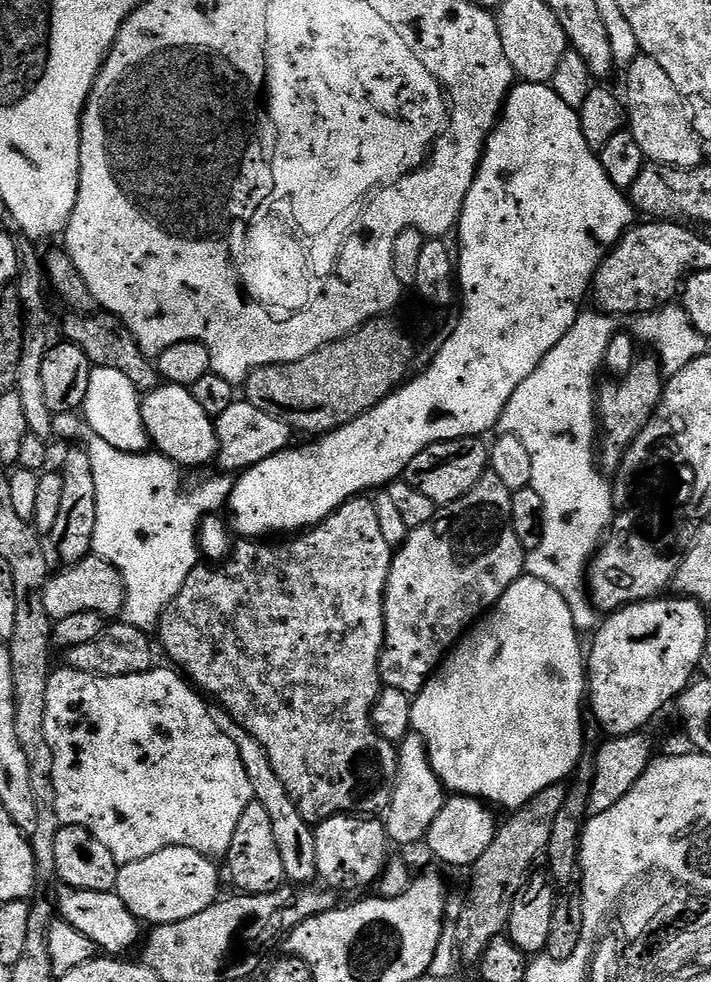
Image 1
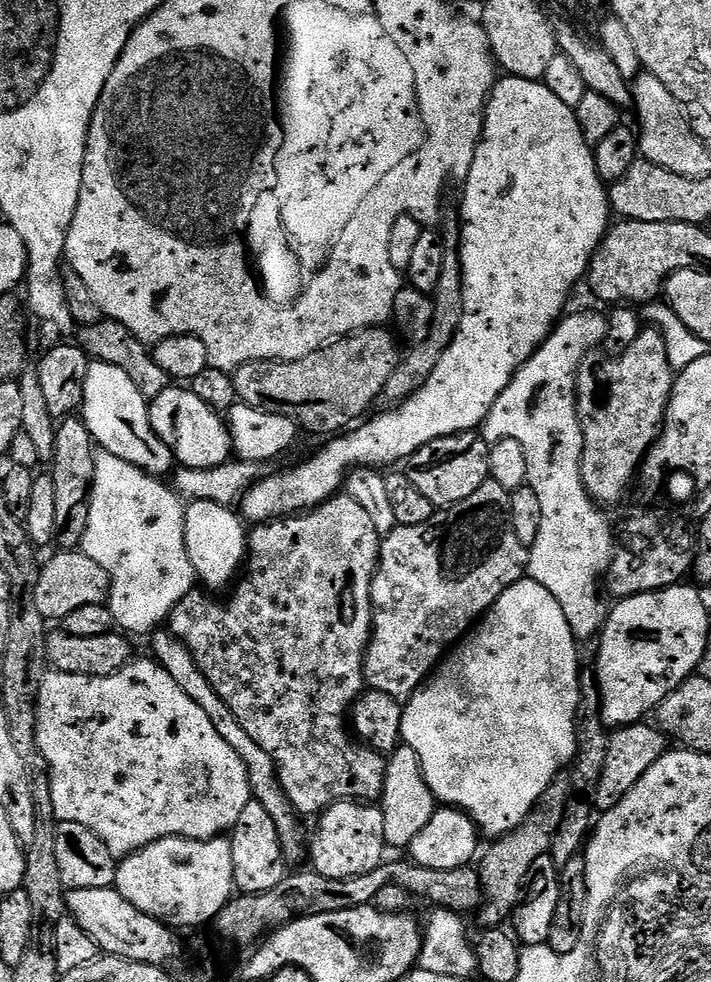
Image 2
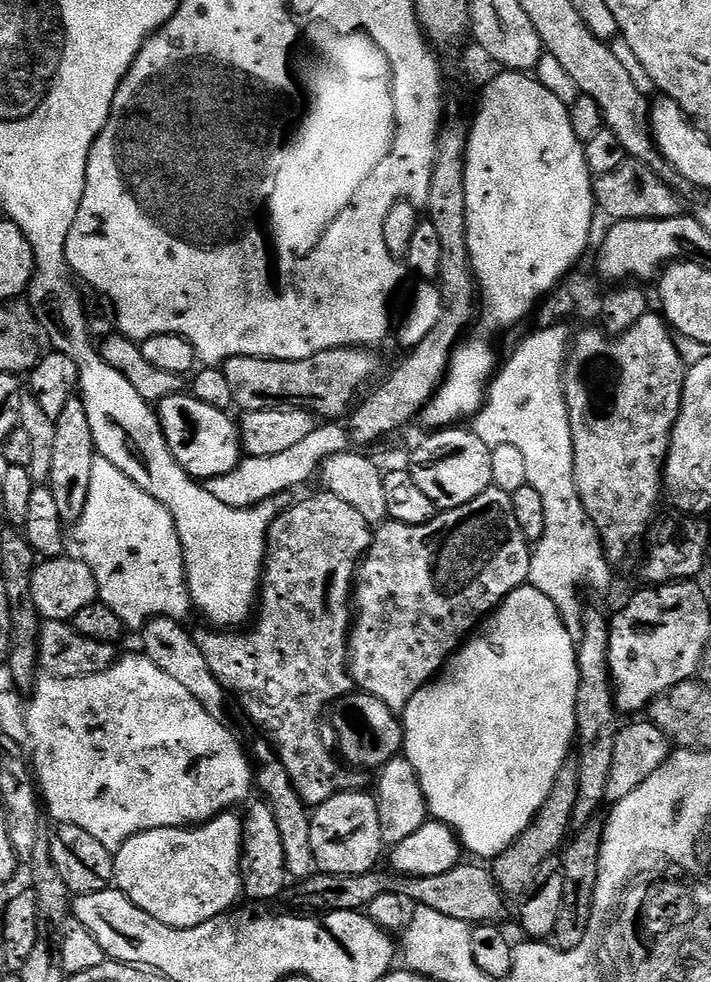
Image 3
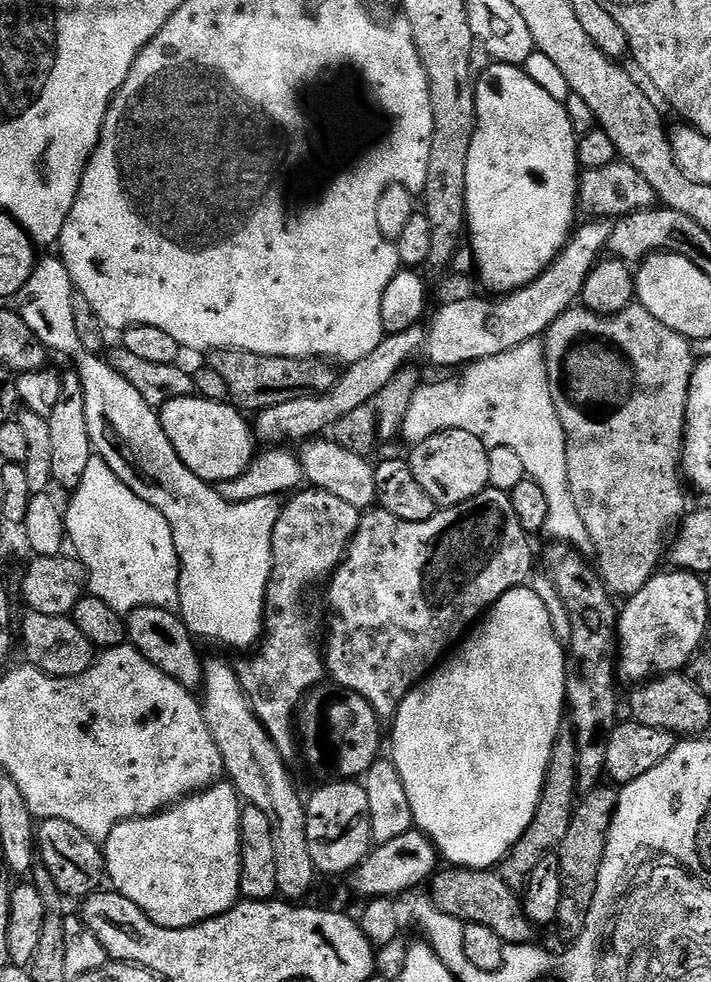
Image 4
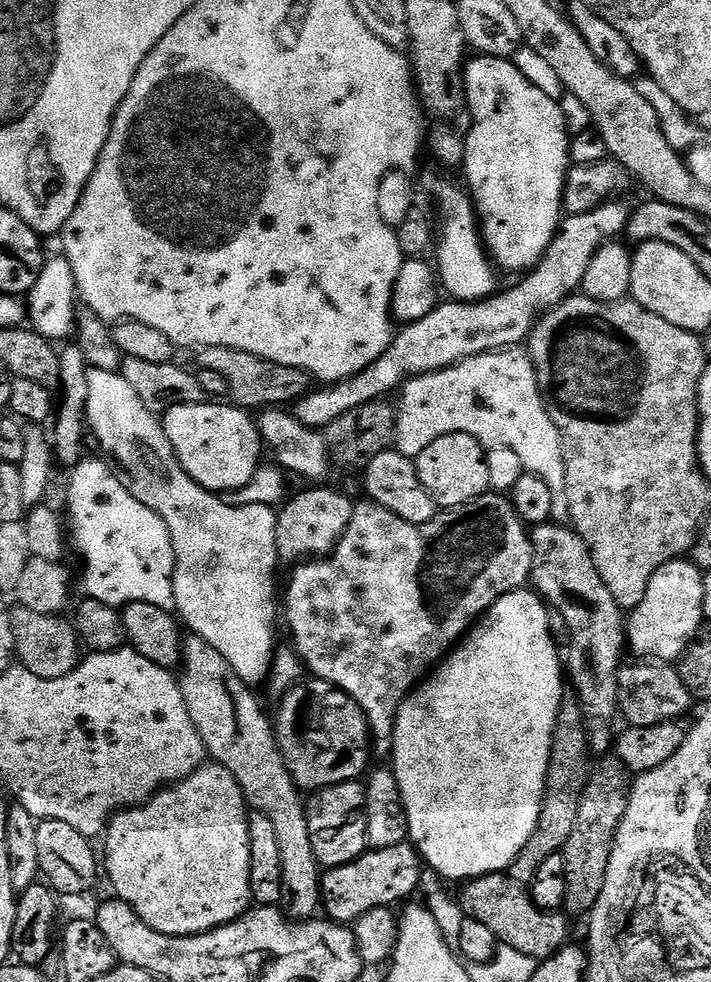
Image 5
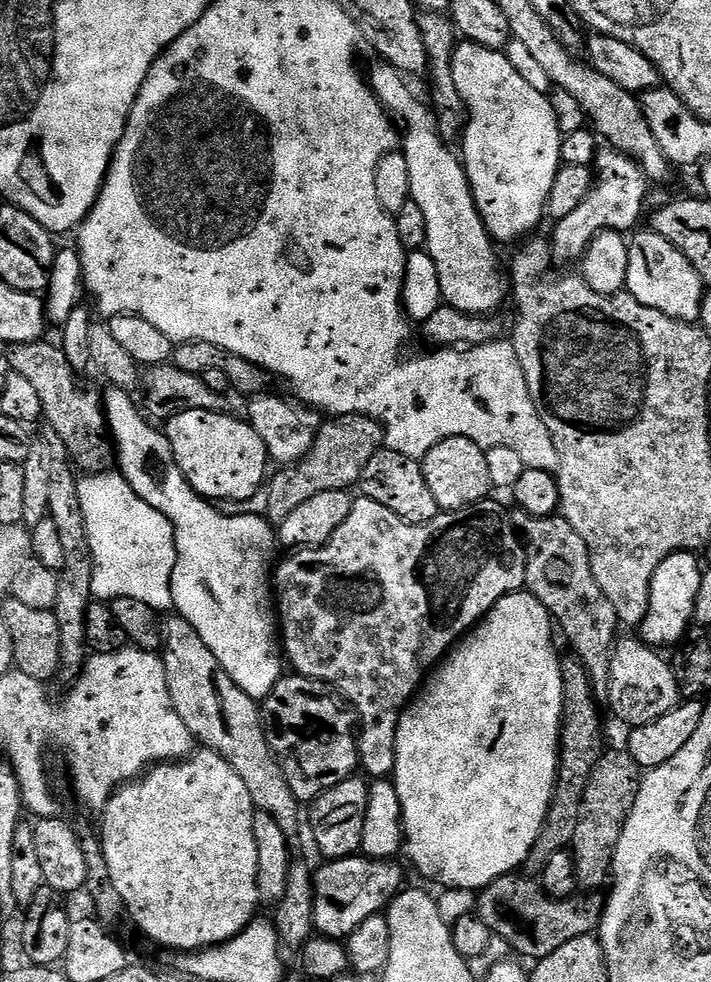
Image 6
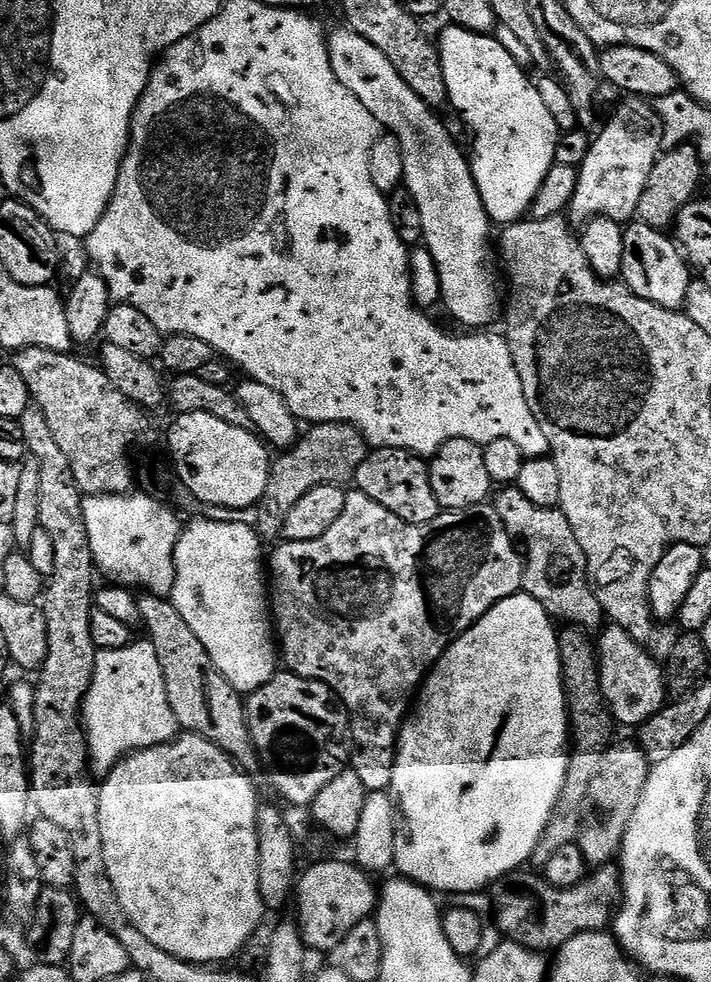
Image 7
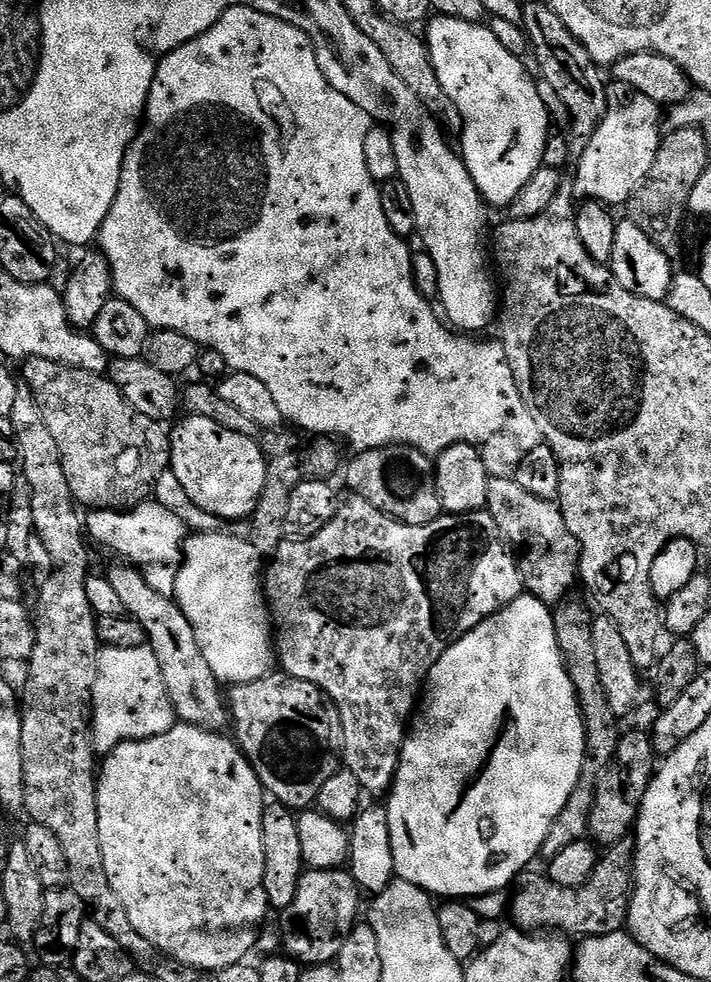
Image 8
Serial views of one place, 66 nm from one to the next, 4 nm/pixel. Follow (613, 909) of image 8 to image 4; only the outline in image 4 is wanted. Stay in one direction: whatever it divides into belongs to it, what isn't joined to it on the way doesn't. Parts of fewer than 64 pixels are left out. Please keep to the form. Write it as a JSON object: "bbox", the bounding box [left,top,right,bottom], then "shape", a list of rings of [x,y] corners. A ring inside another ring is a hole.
{"bbox":[430,867,534,944],"shape":[[[445,867],[437,871],[430,881],[431,899],[442,911],[450,914],[457,922],[467,922],[486,926],[498,934],[505,944],[533,943],[534,925],[524,912],[524,905],[517,889],[506,886],[500,877],[499,871],[485,870],[483,868]]]}

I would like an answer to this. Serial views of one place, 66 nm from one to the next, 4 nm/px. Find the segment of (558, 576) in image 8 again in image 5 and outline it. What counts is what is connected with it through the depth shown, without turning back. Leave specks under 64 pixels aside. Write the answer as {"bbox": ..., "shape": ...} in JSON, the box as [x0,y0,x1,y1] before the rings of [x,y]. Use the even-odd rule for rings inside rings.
{"bbox":[530,522,626,758],"shape":[[[549,522],[546,524],[535,525],[531,529],[530,535],[532,537],[532,578],[530,581],[531,587],[535,589],[537,593],[546,601],[547,607],[554,610],[555,615],[561,616],[566,622],[568,627],[567,639],[572,640],[572,645],[568,648],[568,656],[566,652],[566,672],[570,677],[571,689],[576,693],[576,700],[579,701],[582,706],[582,716],[586,722],[586,734],[588,735],[588,746],[593,753],[597,752],[597,757],[603,758],[613,751],[614,748],[614,731],[612,727],[615,726],[616,720],[618,724],[618,713],[620,710],[620,703],[618,702],[618,674],[622,667],[622,661],[626,656],[626,612],[618,606],[618,602],[614,602],[614,594],[610,594],[610,590],[606,590],[606,582],[602,582],[602,578],[598,574],[598,570],[594,566],[594,558],[592,557],[592,551],[586,546],[586,542],[583,540],[576,529],[571,526],[565,526],[560,522]]]}

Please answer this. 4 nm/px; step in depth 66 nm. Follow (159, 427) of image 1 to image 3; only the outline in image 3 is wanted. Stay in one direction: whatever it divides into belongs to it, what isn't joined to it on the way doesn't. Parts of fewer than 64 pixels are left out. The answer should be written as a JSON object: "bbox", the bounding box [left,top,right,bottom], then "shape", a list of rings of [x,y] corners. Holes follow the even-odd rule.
{"bbox":[158,394,240,482],"shape":[[[181,394],[159,401],[158,415],[174,458],[195,479],[207,482],[234,470],[234,466],[240,464],[240,430],[237,421],[231,420],[228,412],[214,410],[214,406],[198,402],[191,394]]]}

